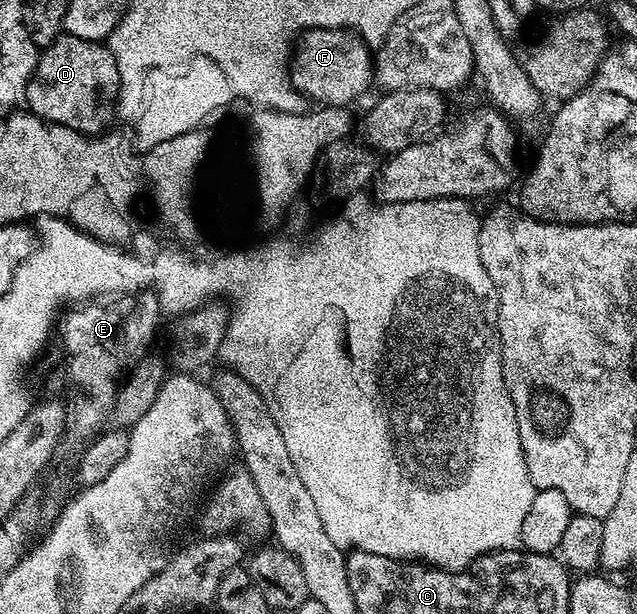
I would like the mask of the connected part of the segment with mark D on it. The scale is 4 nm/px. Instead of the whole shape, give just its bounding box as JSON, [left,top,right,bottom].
[26,35,113,125]

